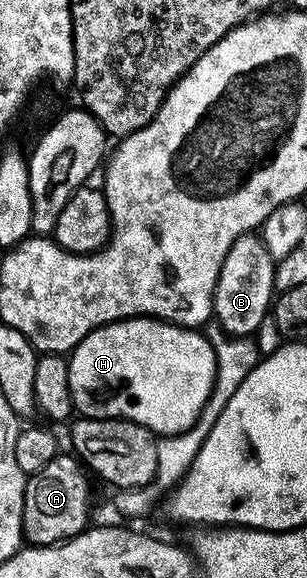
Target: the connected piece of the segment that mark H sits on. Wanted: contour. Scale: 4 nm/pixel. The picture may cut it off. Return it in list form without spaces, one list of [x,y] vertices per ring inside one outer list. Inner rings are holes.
[[[126,319],[123,323],[109,323],[98,331],[93,331],[81,345],[69,356],[70,364],[70,388],[74,398],[75,412],[84,419],[127,419],[129,423],[135,423],[146,427],[159,437],[179,435],[196,425],[200,413],[204,413],[204,405],[214,392],[214,386],[218,380],[218,353],[213,342],[202,336],[203,332],[189,327],[178,327],[174,323],[164,323],[161,319]]]

